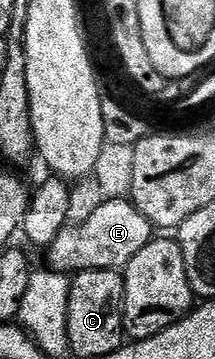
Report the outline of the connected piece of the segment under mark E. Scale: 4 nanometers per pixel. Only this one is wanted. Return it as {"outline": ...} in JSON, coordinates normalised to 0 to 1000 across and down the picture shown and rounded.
{"outline":[[[507,549],[419,602],[419,613],[302,630],[288,646],[219,688],[219,738],[274,763],[349,769],[377,752],[553,752],[698,680],[716,660],[716,632],[660,591],[591,549]]]}

